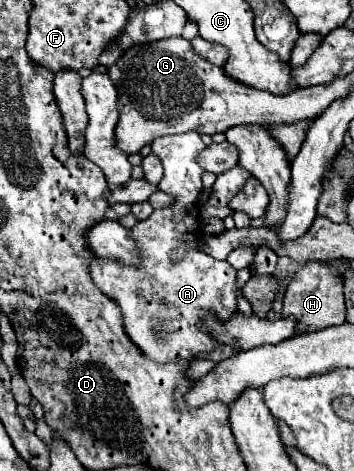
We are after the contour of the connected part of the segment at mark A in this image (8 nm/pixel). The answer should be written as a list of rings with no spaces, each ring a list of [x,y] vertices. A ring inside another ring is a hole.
[[[198,132],[162,136],[152,142],[152,154],[156,154],[164,166],[164,178],[160,180],[158,188],[174,198],[174,206],[154,210],[154,214],[150,214],[150,218],[140,220],[130,230],[130,238],[136,242],[136,256],[140,258],[138,266],[124,264],[116,258],[102,258],[102,256],[94,256],[92,264],[90,264],[90,276],[92,276],[94,284],[98,286],[98,290],[102,290],[102,294],[106,294],[108,298],[114,298],[114,302],[118,302],[118,306],[122,310],[122,320],[126,322],[126,334],[130,334],[130,340],[140,346],[142,354],[154,358],[154,362],[174,362],[174,358],[194,360],[202,354],[214,352],[218,346],[218,340],[212,338],[212,334],[204,326],[206,314],[210,312],[216,320],[230,320],[238,310],[236,270],[228,268],[228,262],[210,258],[208,254],[202,254],[196,248],[196,242],[202,236],[200,206],[196,206],[196,204],[198,204],[198,198],[202,192],[200,176],[204,172],[198,166],[196,156],[204,150],[204,146],[206,144],[202,142],[202,136]],[[184,244],[188,246],[188,252],[182,258],[172,260],[172,252]]]

